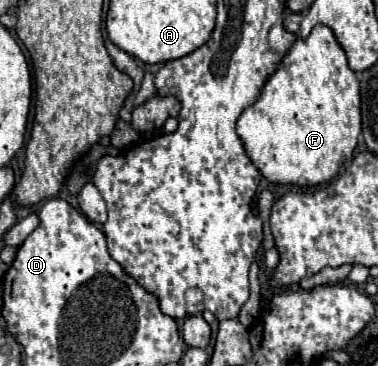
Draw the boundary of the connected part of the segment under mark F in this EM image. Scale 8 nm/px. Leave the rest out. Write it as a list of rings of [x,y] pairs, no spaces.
[[[316,25],[306,39],[292,43],[278,69],[266,79],[260,97],[242,111],[236,123],[236,133],[260,173],[268,181],[292,185],[320,185],[332,179],[354,153],[360,129],[360,83],[328,25]]]

